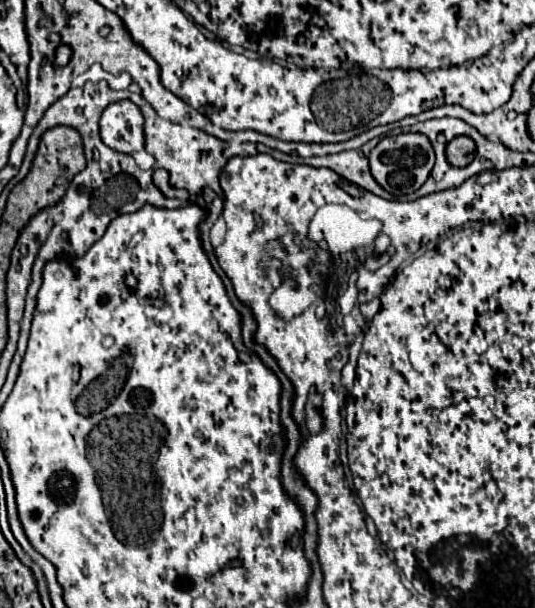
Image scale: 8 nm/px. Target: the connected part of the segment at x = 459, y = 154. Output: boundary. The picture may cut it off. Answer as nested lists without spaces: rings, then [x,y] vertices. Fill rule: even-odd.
[[[457,136],[447,144],[447,160],[453,166],[467,166],[475,158],[475,142],[469,136]]]

